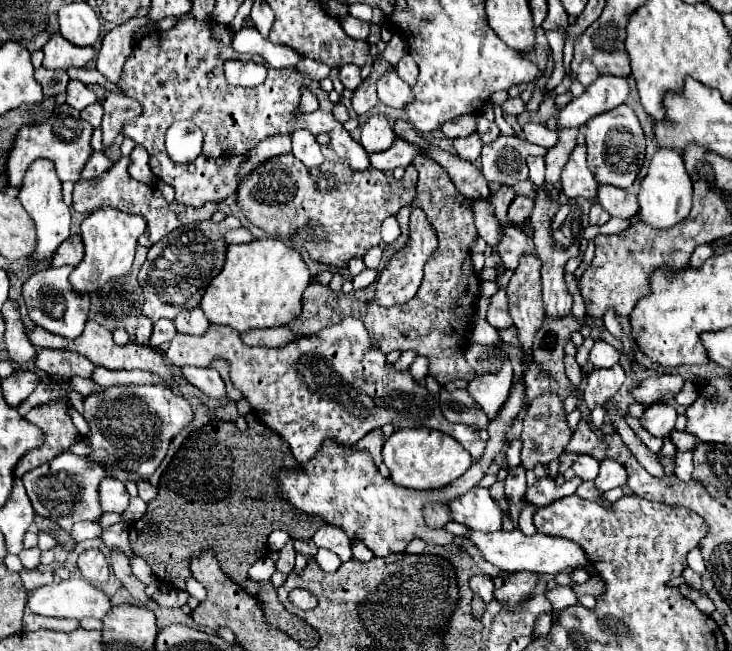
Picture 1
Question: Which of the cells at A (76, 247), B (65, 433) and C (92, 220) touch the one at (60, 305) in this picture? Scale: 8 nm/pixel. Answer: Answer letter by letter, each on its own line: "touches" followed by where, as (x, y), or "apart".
A: touches (61, 265)
B: apart
C: touches (73, 286)

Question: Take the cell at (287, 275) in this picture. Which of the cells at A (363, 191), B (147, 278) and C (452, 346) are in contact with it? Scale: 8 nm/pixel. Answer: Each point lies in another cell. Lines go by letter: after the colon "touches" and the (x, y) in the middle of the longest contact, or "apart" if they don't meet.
A: touches (283, 242)
B: touches (215, 275)
C: touches (302, 303)

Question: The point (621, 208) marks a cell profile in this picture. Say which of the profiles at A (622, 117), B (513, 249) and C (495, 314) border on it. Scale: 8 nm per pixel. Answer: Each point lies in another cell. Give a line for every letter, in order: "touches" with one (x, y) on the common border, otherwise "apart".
A: touches (616, 186)
B: apart
C: apart

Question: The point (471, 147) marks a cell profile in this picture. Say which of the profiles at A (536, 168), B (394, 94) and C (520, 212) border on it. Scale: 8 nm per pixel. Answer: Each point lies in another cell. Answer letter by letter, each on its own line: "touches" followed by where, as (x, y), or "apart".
A: apart
B: apart
C: apart

